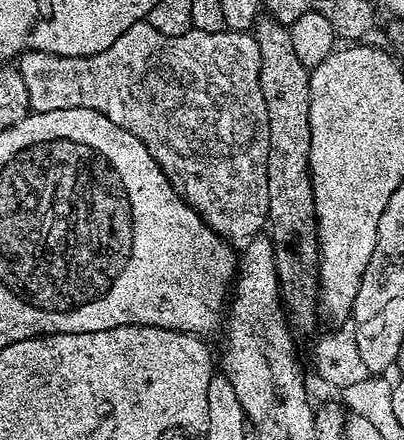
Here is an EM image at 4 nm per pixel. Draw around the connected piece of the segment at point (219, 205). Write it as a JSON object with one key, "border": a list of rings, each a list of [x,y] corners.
{"border":[[[148,21],[136,22],[110,48],[97,54],[88,56],[58,56],[47,54],[41,50],[25,50],[18,58],[18,69],[22,80],[26,80],[26,92],[30,92],[30,104],[35,112],[58,112],[66,108],[90,108],[102,116],[109,118],[114,124],[126,128],[154,156],[154,160],[162,168],[166,180],[178,192],[178,196],[212,231],[229,243],[247,243],[257,237],[268,225],[268,181],[266,180],[266,164],[268,163],[268,149],[270,148],[270,120],[266,116],[266,100],[262,100],[260,91],[260,53],[256,43],[256,35],[242,30],[222,29],[218,32],[202,32],[189,30],[182,41],[174,36],[162,36],[162,32],[154,32]]]}

